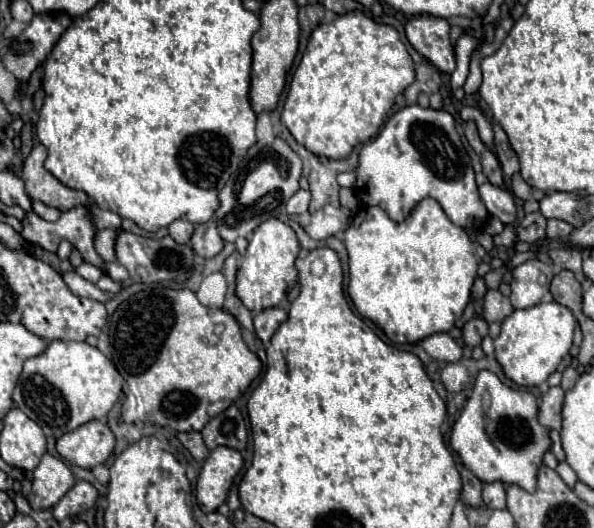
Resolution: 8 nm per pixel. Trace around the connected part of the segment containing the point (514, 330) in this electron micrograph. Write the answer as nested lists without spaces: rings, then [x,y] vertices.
[[[539,303],[529,309],[513,311],[501,325],[499,337],[494,339],[495,358],[507,379],[523,387],[537,387],[557,371],[561,359],[573,345],[575,317],[559,303]]]

